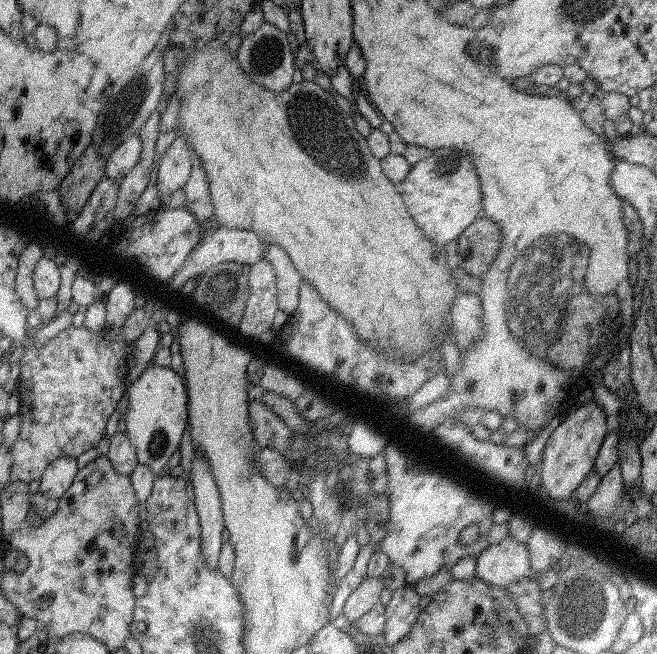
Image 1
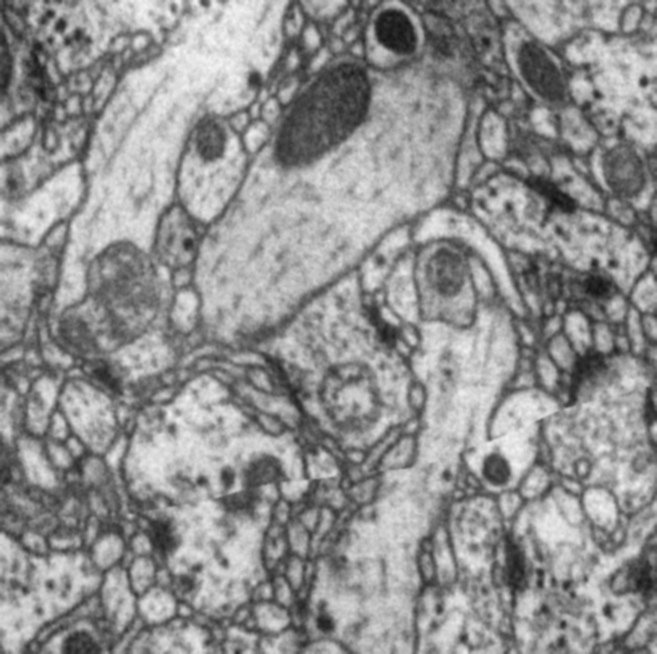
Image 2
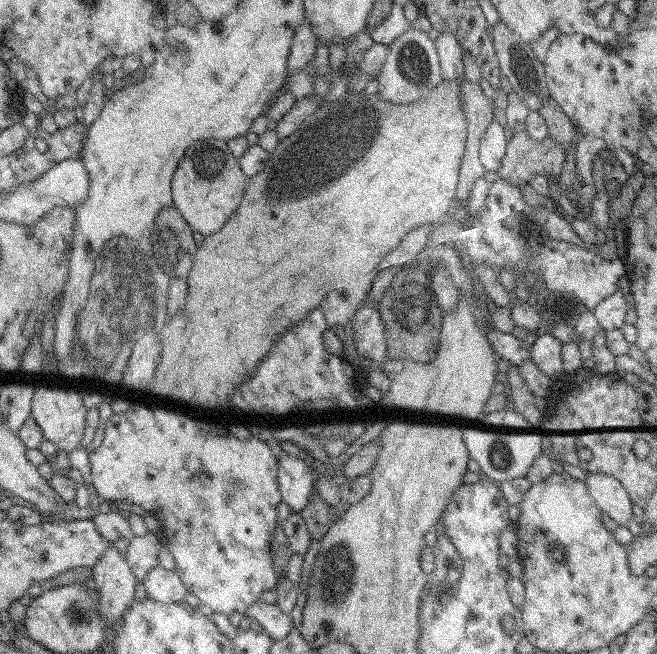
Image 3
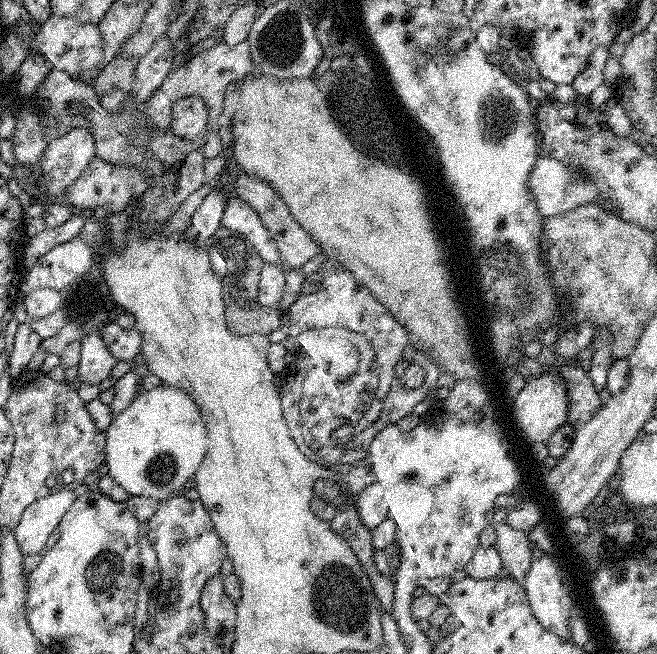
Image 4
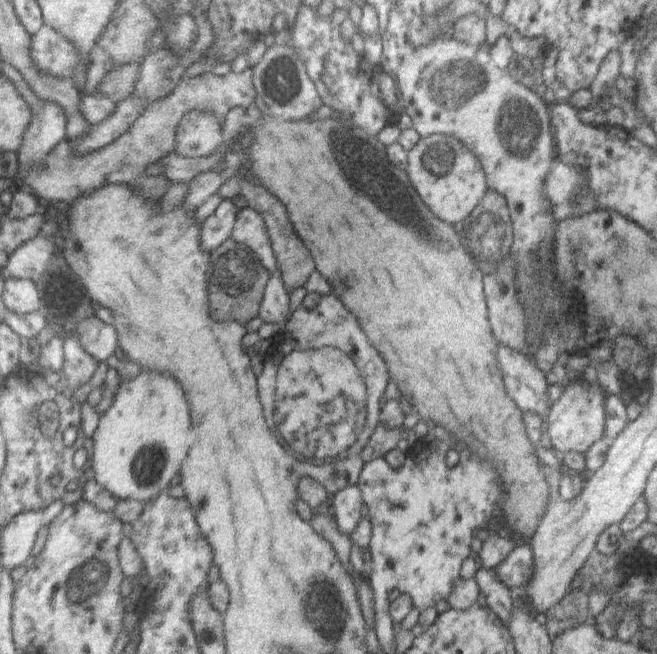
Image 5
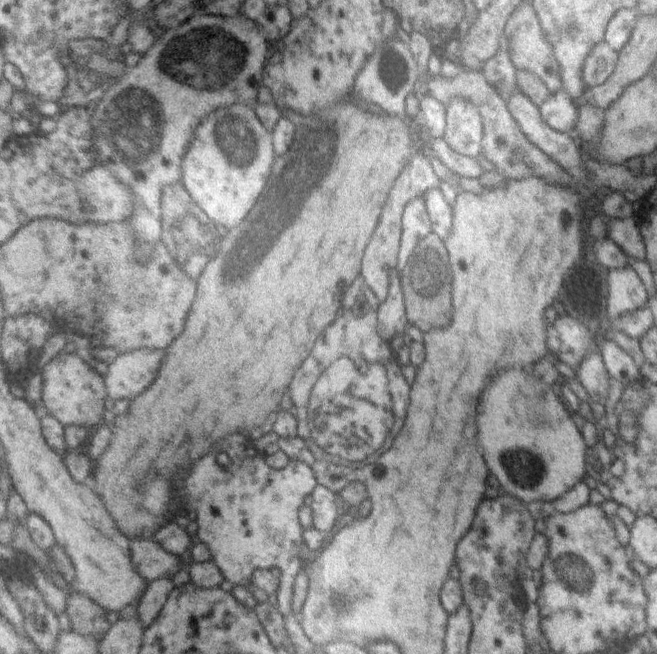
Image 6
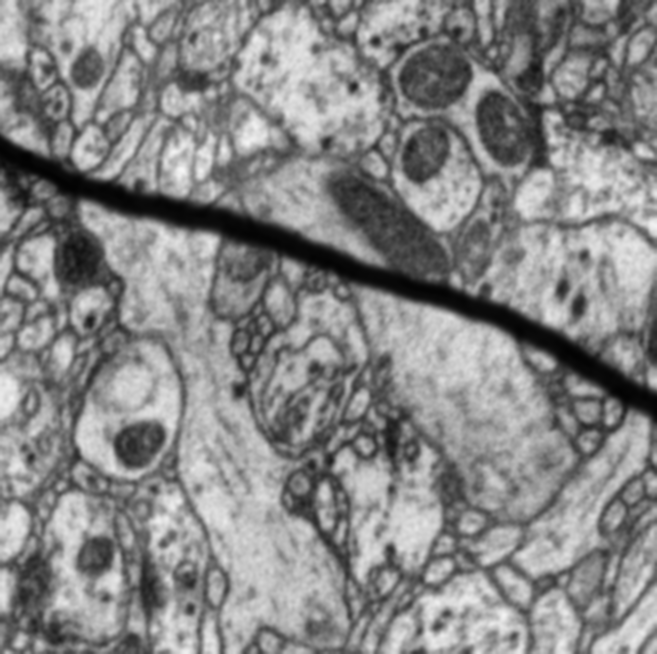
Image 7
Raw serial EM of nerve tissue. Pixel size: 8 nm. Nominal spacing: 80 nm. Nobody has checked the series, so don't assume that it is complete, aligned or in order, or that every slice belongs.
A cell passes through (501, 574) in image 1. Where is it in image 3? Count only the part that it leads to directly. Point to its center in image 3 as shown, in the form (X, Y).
(164, 587)

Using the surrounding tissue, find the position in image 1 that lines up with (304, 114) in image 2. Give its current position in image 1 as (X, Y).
(345, 145)

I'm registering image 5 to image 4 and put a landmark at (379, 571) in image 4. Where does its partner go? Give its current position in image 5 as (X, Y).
(359, 574)

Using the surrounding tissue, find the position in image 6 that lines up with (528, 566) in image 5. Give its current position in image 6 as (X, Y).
(126, 557)

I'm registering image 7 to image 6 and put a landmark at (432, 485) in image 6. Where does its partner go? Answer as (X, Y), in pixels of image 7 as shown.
(228, 469)

